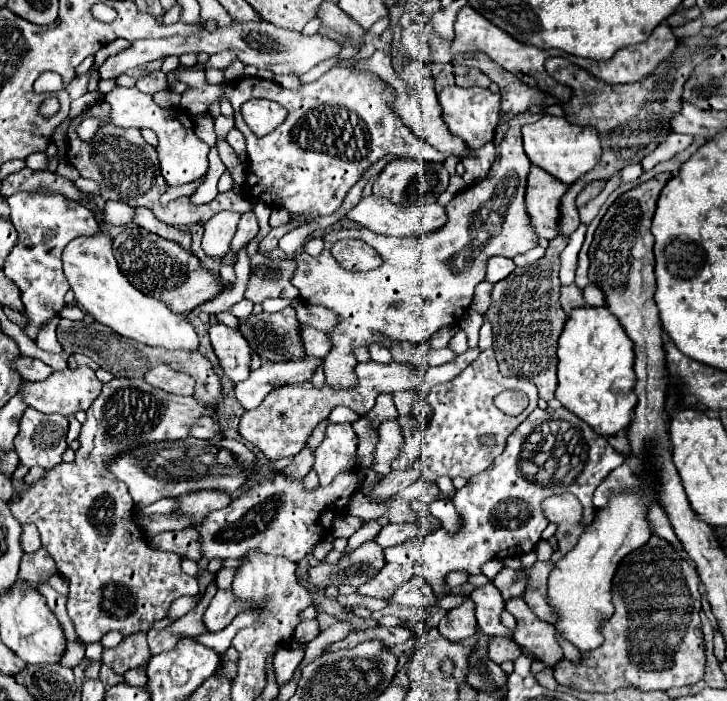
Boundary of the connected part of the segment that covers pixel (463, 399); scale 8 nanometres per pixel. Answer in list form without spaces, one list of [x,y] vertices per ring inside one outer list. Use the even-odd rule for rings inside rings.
[[[486,349],[480,353],[480,357],[472,365],[468,365],[460,373],[458,379],[442,383],[442,385],[434,385],[428,393],[428,399],[430,399],[430,405],[434,409],[434,417],[424,431],[420,455],[424,459],[424,473],[422,475],[428,477],[430,481],[436,481],[442,475],[470,479],[470,477],[482,473],[488,465],[492,465],[496,455],[500,455],[502,449],[506,447],[508,435],[520,425],[522,419],[528,417],[530,411],[536,409],[538,393],[536,393],[536,385],[526,381],[526,379],[504,377],[498,371],[494,351]],[[506,389],[518,389],[518,391],[528,393],[528,397],[530,397],[528,407],[518,417],[508,417],[492,403],[494,397]],[[478,435],[492,435],[496,439],[496,443],[492,447],[478,443]]]

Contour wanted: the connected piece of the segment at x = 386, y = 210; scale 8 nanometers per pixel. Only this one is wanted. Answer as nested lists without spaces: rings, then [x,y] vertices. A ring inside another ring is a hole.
[[[368,195],[362,197],[360,203],[348,213],[348,219],[360,223],[362,227],[382,233],[382,235],[392,235],[392,237],[426,237],[434,231],[438,231],[446,223],[446,211],[442,205],[432,203],[432,205],[418,205],[418,207],[402,207],[386,201],[384,197],[378,195]]]

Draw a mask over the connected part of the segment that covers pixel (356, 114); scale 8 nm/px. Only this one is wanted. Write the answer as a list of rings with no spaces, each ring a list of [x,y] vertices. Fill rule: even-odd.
[[[178,67],[176,79],[190,85],[180,99],[180,107],[192,115],[208,111],[210,103],[220,99],[222,93],[230,99],[236,127],[242,131],[248,149],[242,195],[252,193],[256,201],[262,201],[268,207],[284,207],[292,215],[304,215],[306,223],[320,215],[334,213],[364,171],[386,155],[440,165],[446,161],[444,153],[434,151],[422,139],[414,137],[414,133],[394,117],[394,111],[388,107],[390,97],[394,97],[390,87],[386,87],[384,81],[376,81],[372,75],[332,67],[314,83],[300,85],[298,89],[286,89],[276,81],[258,77],[242,77],[222,89],[220,85],[206,83],[204,71],[196,67]],[[254,97],[276,101],[288,111],[286,121],[264,137],[256,137],[240,113],[240,105]]]

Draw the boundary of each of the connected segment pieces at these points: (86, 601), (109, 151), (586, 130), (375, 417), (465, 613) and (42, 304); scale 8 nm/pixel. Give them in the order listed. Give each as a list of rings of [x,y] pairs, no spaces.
[[[112,379],[102,387],[102,393],[86,411],[86,423],[82,425],[80,433],[82,447],[76,451],[74,463],[56,465],[54,469],[46,471],[46,475],[34,485],[26,483],[24,479],[12,479],[14,495],[8,501],[8,507],[20,525],[34,523],[38,527],[42,549],[46,549],[54,559],[58,573],[68,579],[70,593],[66,609],[82,643],[100,641],[108,631],[114,629],[124,637],[138,631],[148,631],[154,621],[166,617],[168,607],[174,599],[198,593],[198,579],[182,571],[182,559],[176,553],[160,553],[148,547],[144,533],[132,517],[134,501],[126,485],[106,473],[106,457],[114,457],[114,453],[126,451],[130,449],[130,445],[188,437],[190,425],[194,425],[200,415],[212,413],[214,409],[202,407],[198,399],[154,389],[144,379]]]
[[[106,101],[94,103],[86,113],[72,119],[68,127],[68,161],[78,169],[78,173],[86,179],[94,179],[100,185],[100,195],[108,201],[122,201],[130,207],[148,207],[154,209],[154,205],[160,205],[158,199],[166,191],[166,181],[160,173],[156,149],[152,145],[146,145],[138,129],[118,129],[118,127],[102,127],[96,133],[96,141],[90,145],[82,145],[82,141],[76,135],[78,121],[84,119],[84,115],[102,115],[108,113],[110,105]]]
[[[542,115],[536,123],[524,125],[522,127],[522,137],[524,137],[524,149],[532,165],[548,171],[556,179],[572,185],[576,183],[582,175],[586,175],[602,155],[600,147],[600,135],[592,127],[578,127],[568,123],[564,117],[552,117],[552,115]]]
[[[380,395],[376,399],[376,405],[370,409],[370,413],[366,413],[366,417],[370,421],[388,421],[388,419],[396,419],[398,413],[396,413],[396,407],[392,403],[392,395]]]
[[[466,599],[460,607],[450,609],[440,621],[438,631],[442,637],[454,643],[472,637],[478,631],[478,627],[474,621],[474,605],[470,605],[470,599]]]
[[[14,193],[6,199],[10,205],[10,221],[18,231],[18,241],[4,263],[4,273],[12,279],[20,291],[22,301],[26,307],[28,325],[24,333],[36,341],[38,331],[60,313],[64,307],[64,295],[70,289],[64,271],[62,271],[62,251],[64,247],[82,235],[98,233],[100,225],[94,219],[92,211],[86,209],[82,203],[66,199],[62,195],[48,195],[48,193]]]

